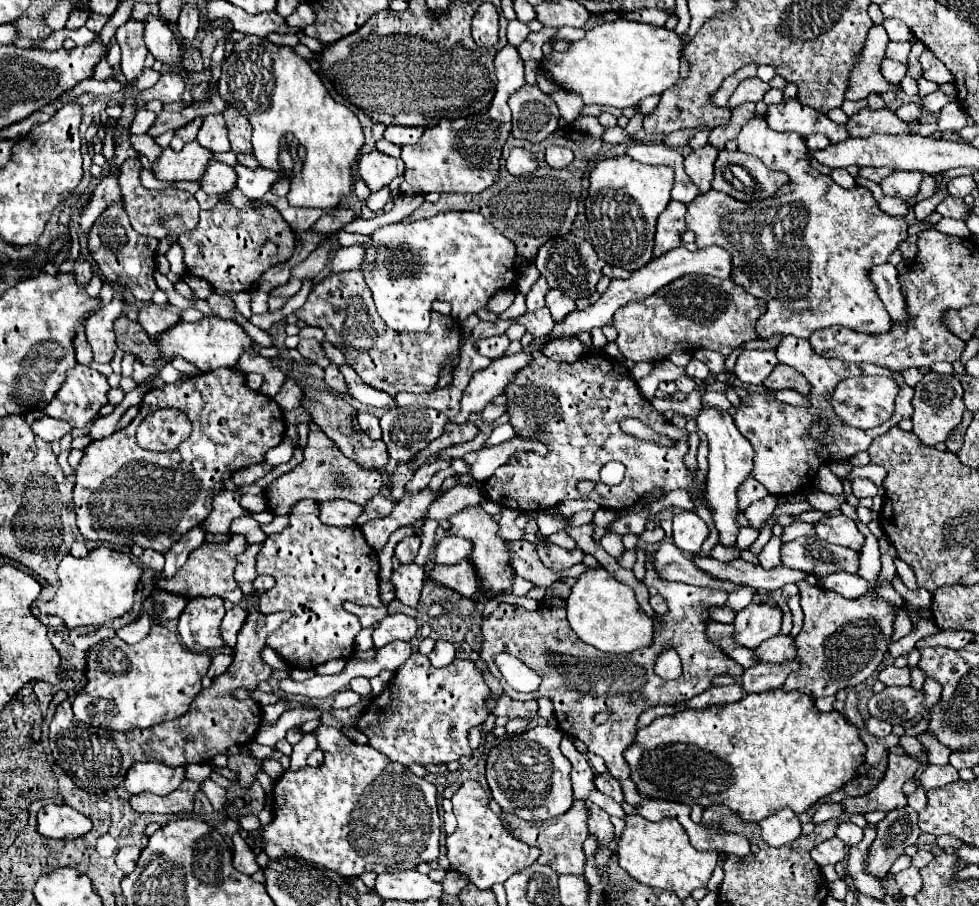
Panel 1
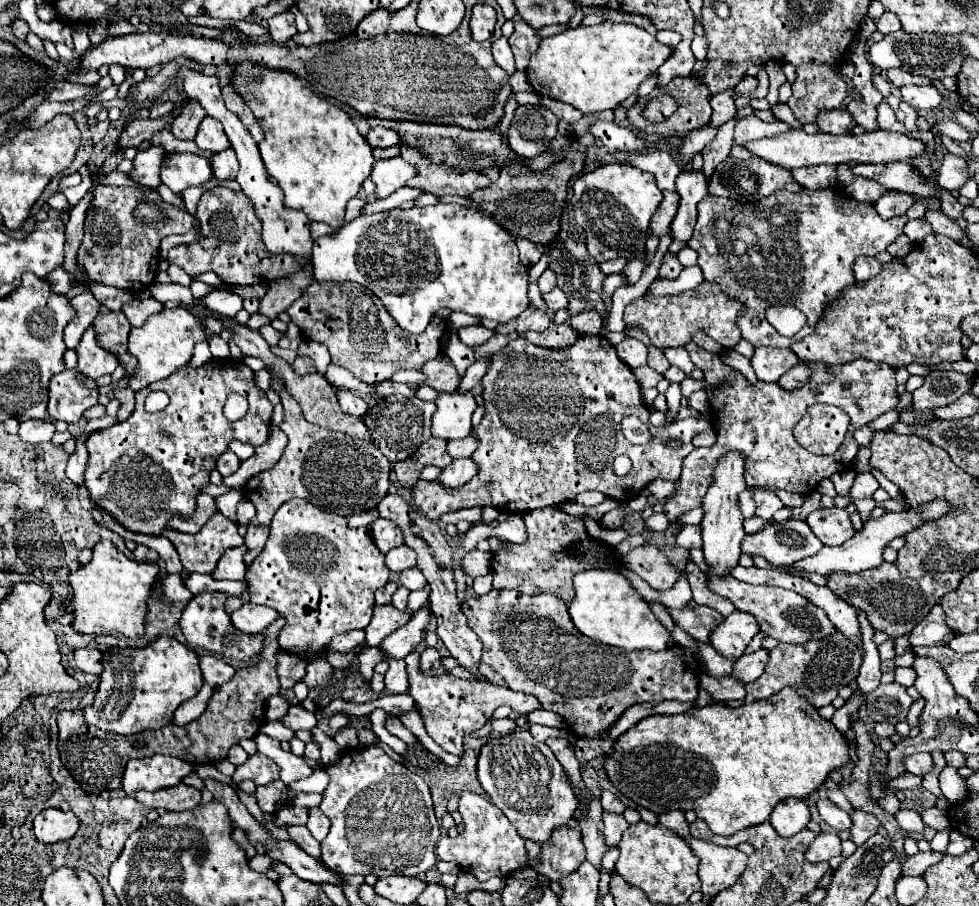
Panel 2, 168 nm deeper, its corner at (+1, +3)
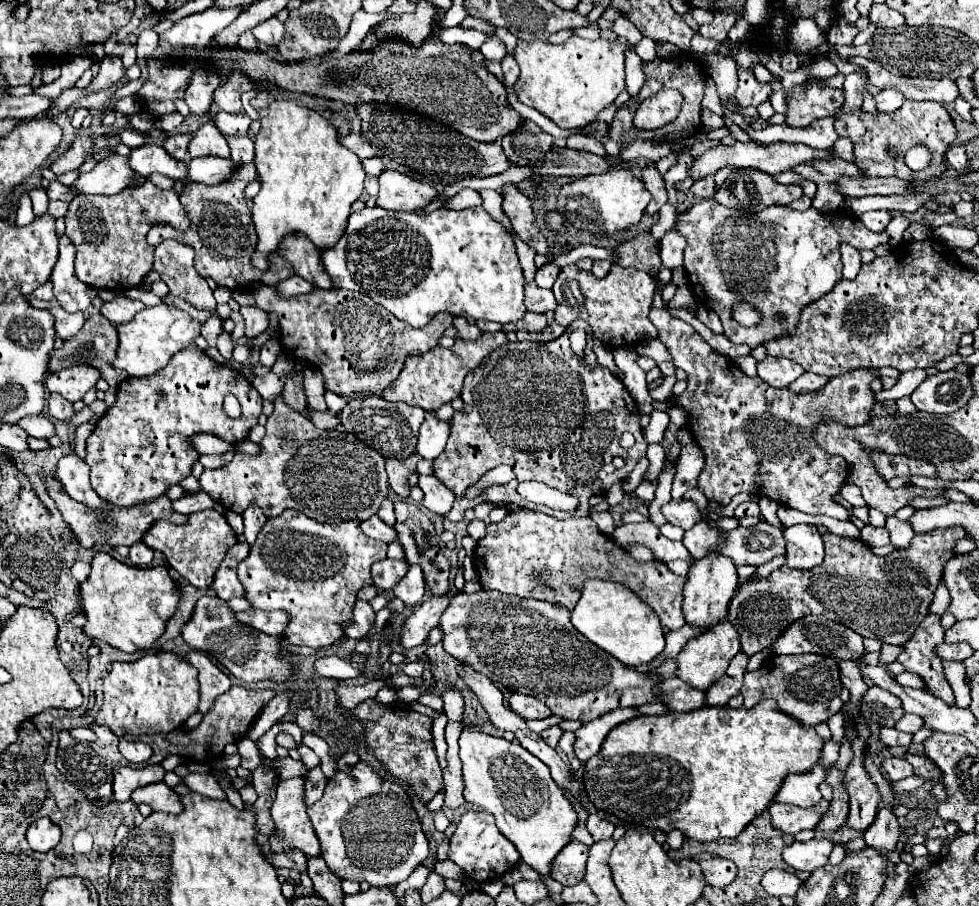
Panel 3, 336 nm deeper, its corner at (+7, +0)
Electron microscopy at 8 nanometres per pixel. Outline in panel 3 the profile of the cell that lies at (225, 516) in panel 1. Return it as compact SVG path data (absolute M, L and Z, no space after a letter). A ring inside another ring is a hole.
M39 473L45 487L47 487L47 493L49 497L55 501L63 521L69 525L69 529L73 531L75 539L79 541L79 545L83 549L95 549L95 547L101 547L101 545L111 545L111 547L119 547L119 545L133 545L137 541L141 541L143 533L153 525L153 521L159 521L159 519L165 519L169 523L185 523L187 521L187 515L179 515L175 511L171 511L171 501L161 495L153 501L147 501L147 503L137 503L133 507L107 507L107 509L89 509L87 505L71 499L61 483L51 477L51 475L45 475L45 473Z

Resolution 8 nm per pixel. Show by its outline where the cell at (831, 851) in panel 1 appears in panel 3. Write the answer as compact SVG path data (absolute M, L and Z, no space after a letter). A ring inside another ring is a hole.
M809 839L805 843L793 841L791 845L785 847L783 859L789 867L797 871L813 873L815 869L827 865L831 849L833 849L833 843L829 839Z

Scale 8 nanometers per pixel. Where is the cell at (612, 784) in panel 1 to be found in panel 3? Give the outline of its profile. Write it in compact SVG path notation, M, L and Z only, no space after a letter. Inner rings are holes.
M597 813L589 815L589 819L587 819L587 831L591 833L595 843L601 841L601 839L609 839L613 835L613 829L615 829L615 825L611 821L599 817Z

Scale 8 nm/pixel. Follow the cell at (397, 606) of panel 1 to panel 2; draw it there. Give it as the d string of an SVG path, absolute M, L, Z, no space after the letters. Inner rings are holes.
M387 582L387 586L383 586L381 590L375 592L375 602L381 606L381 604L391 604L391 598L393 594L397 592L397 584L395 582Z

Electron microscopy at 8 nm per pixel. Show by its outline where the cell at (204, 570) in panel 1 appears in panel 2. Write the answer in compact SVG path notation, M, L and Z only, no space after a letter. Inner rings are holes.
M237 546L237 548L225 550L225 554L217 562L217 566L215 566L215 570L213 570L211 576L217 578L217 580L223 580L223 578L241 580L245 576L243 554L245 554L245 546Z

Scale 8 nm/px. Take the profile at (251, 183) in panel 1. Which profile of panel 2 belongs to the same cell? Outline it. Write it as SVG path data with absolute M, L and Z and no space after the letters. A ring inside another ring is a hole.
M231 148L213 154L211 166L215 168L215 178L221 178L221 180L235 180L237 170L239 170L237 156L235 156L235 152Z

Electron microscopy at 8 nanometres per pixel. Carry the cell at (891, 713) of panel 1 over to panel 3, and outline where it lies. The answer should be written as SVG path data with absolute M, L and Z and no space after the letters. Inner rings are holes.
M877 685L869 687L861 699L861 715L881 727L895 727L903 713L905 711L899 697Z

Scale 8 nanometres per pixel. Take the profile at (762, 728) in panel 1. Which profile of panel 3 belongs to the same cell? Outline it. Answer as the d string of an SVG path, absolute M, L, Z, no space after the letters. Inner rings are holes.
M761 701L757 703L753 709L731 709L729 705L725 707L701 707L689 713L663 713L663 715L637 715L631 721L625 721L617 727L613 727L613 733L607 733L597 759L591 757L585 763L585 773L583 773L583 785L585 785L585 793L587 799L599 809L605 811L613 817L617 817L621 823L625 825L645 825L649 829L659 829L663 833L669 833L671 829L679 829L687 839L693 841L717 841L723 837L737 837L737 833L741 833L741 829L745 829L745 825L749 825L749 821L753 821L753 817L757 817L761 811L767 809L767 805L771 803L773 795L777 793L777 789L781 787L781 781L789 775L789 773L805 773L809 771L813 765L817 765L819 757L821 757L821 749L823 749L823 741L821 737L815 733L813 727L805 727L801 725L797 719L781 713L777 709L775 701Z

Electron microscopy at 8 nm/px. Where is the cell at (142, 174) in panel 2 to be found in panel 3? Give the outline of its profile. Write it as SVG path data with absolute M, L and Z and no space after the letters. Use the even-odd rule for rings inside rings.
M113 155L95 165L93 171L81 175L69 191L75 195L117 195L133 181L133 171L127 169L127 157Z

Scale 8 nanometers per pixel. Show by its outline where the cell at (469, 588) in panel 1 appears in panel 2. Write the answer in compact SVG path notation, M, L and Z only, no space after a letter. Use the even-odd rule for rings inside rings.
M471 550L461 558L461 568L467 576L479 578L491 572L491 552L481 552L481 550Z

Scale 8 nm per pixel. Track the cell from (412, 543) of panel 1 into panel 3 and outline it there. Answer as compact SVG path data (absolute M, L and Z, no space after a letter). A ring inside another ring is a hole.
M391 559L377 561L371 565L373 585L381 591L391 591L393 585L397 585L401 577L405 577L405 569L407 569L405 561L391 561Z

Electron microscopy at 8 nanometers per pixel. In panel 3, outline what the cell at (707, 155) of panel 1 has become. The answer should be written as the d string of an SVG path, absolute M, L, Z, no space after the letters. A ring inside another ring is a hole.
M671 229L661 239L661 265L671 271L683 267L683 247L685 247L685 239L675 229Z

